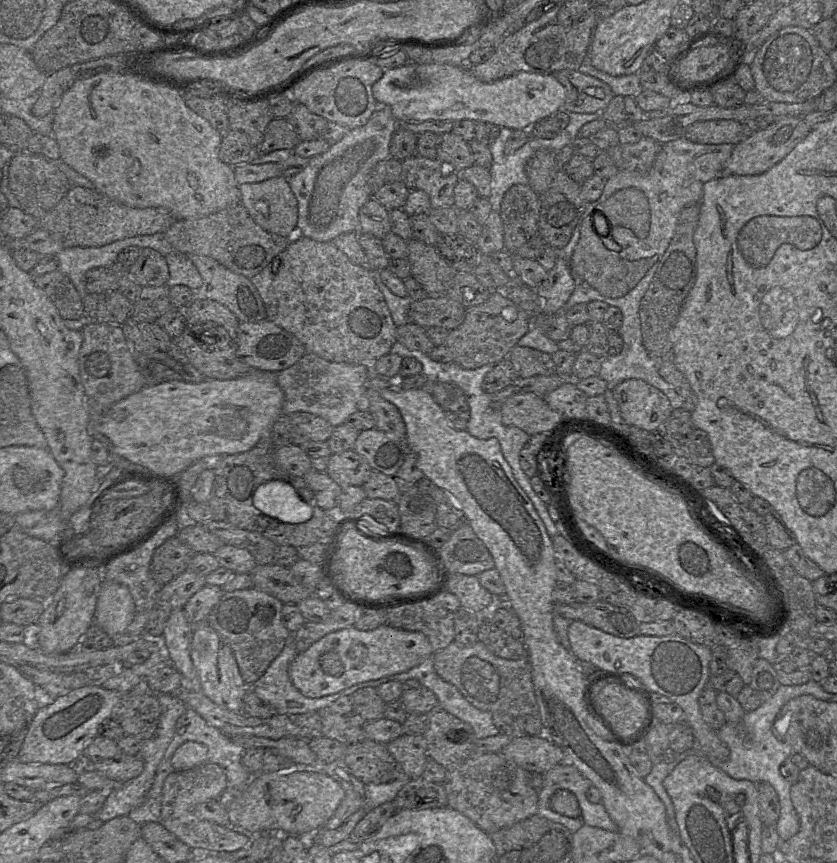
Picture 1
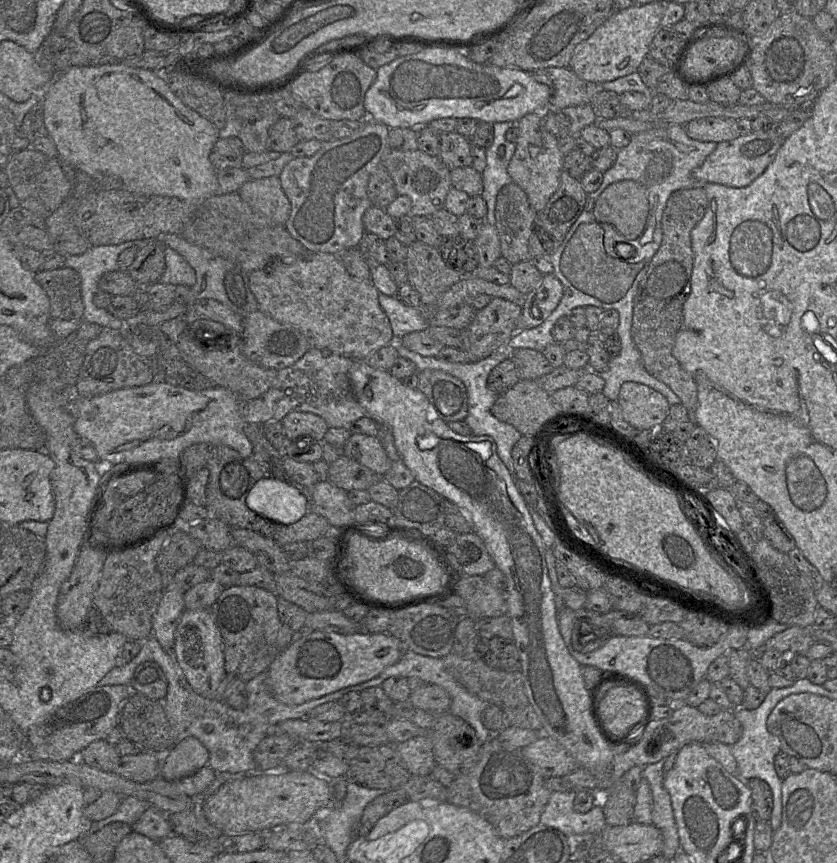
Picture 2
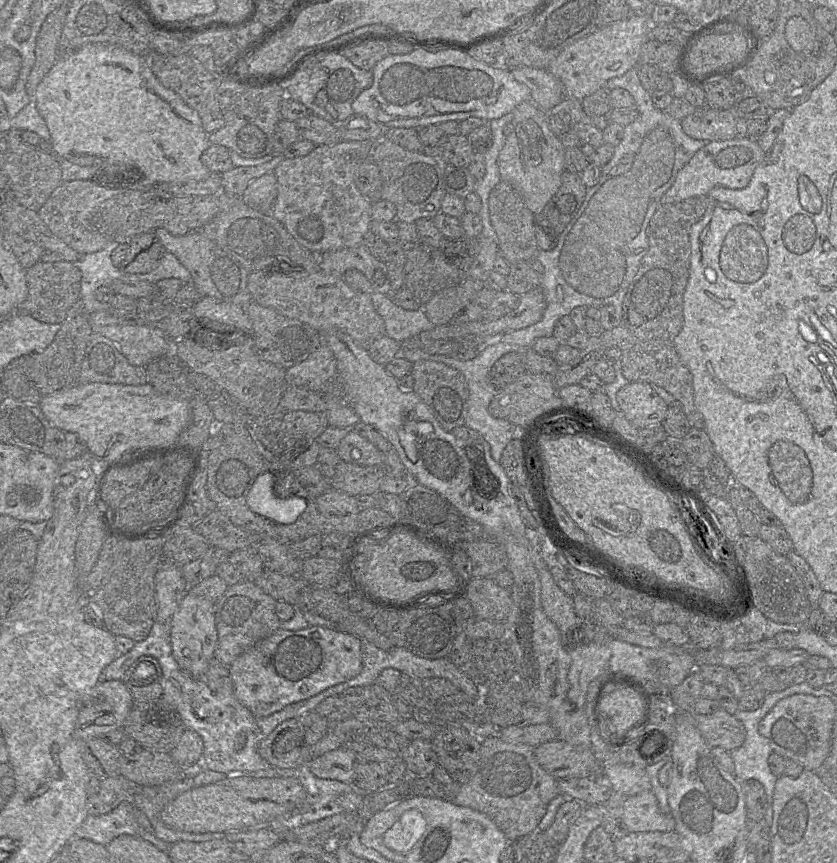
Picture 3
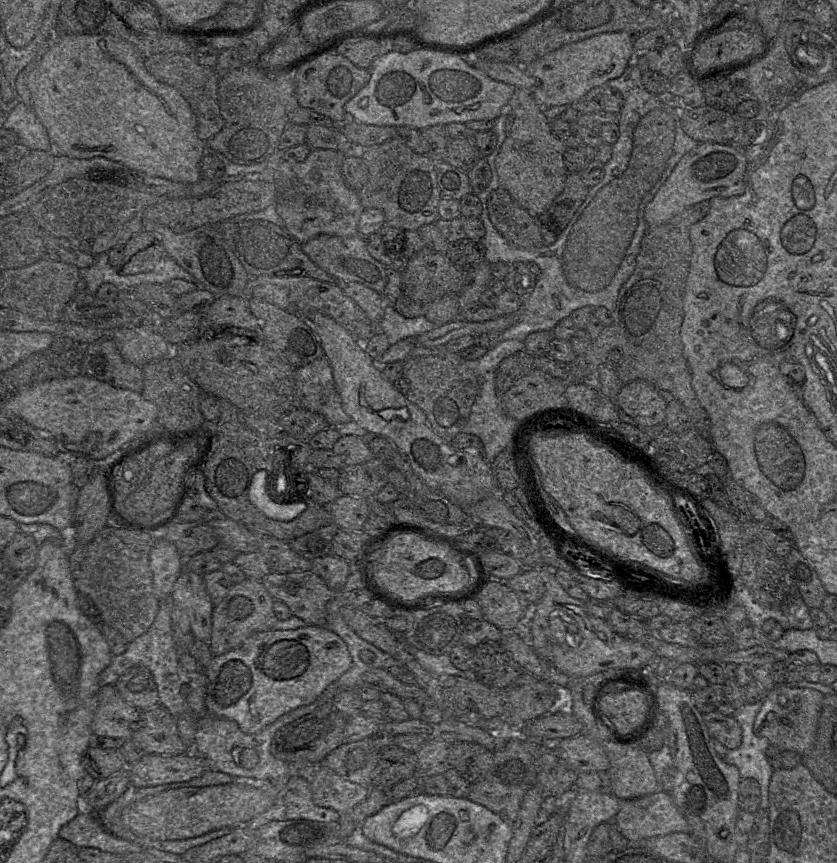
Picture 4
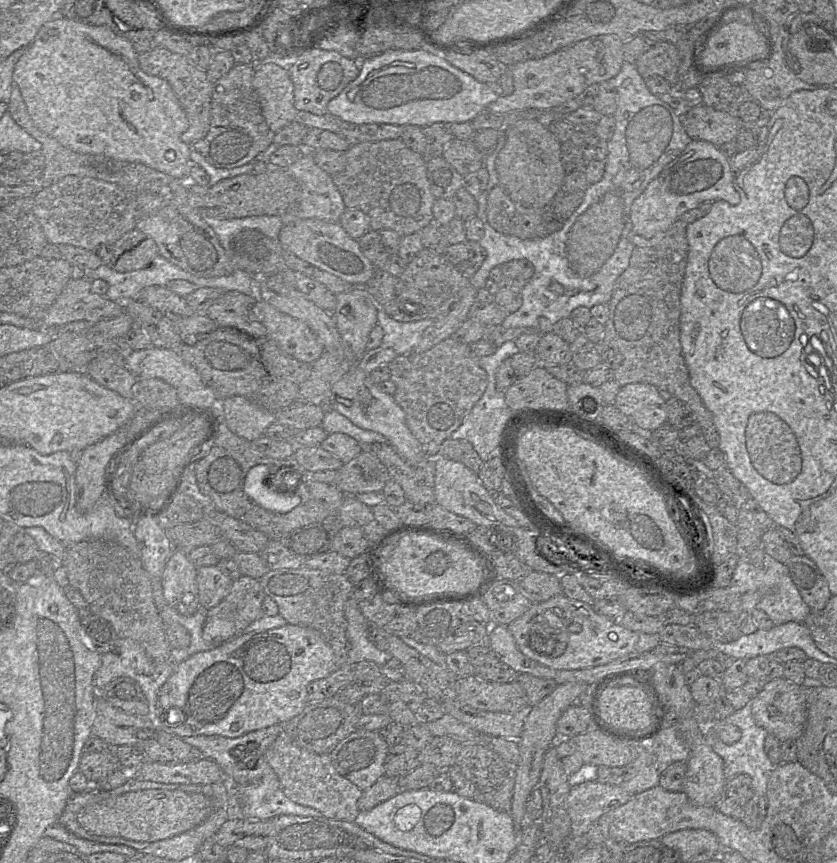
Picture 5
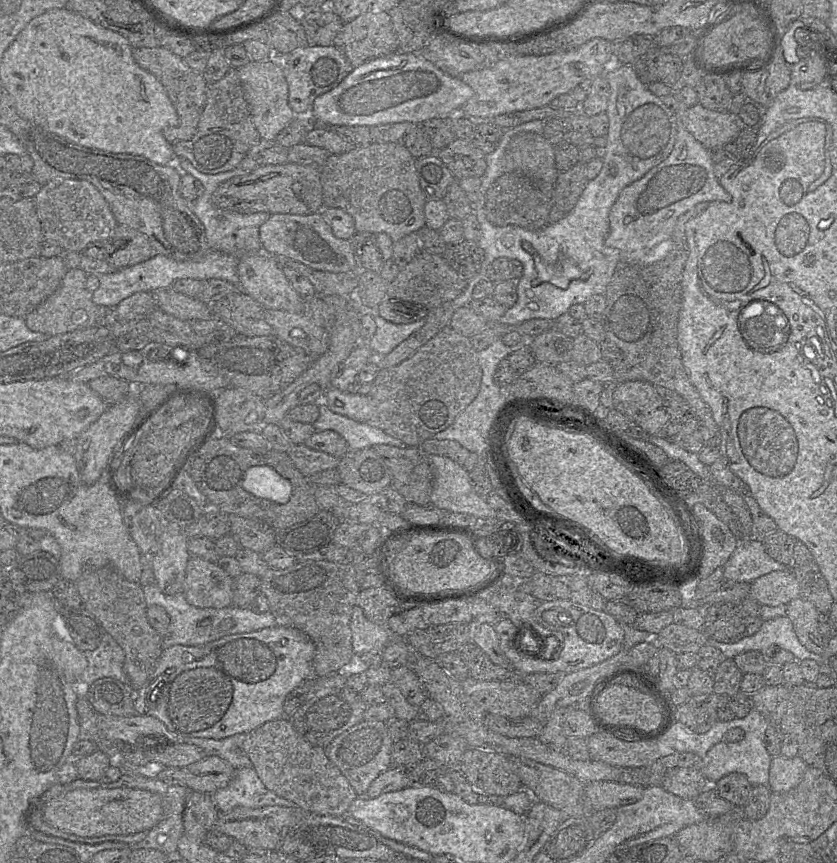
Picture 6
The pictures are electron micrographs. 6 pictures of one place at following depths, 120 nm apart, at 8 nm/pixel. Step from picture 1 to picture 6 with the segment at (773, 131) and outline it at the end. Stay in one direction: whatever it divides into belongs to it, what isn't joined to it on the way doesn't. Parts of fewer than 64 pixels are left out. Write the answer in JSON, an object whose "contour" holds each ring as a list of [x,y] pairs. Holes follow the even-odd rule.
{"contour":[[[685,128],[677,131],[676,142],[670,155],[650,169],[643,177],[625,187],[609,212],[609,233],[605,244],[618,249],[622,263],[642,263],[645,255],[661,242],[672,239],[678,218],[701,202],[730,202],[731,195],[720,185],[714,175],[714,163],[709,151]]]}

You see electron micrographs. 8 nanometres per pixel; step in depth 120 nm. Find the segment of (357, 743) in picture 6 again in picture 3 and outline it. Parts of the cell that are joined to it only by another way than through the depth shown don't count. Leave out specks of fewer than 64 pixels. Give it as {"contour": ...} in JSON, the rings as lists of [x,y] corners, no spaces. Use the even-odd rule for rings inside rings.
{"contour":[[[341,747],[312,758],[308,763],[308,769],[321,779],[351,783],[354,779],[356,758],[356,752]]]}

